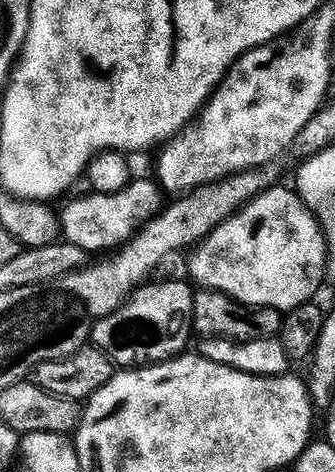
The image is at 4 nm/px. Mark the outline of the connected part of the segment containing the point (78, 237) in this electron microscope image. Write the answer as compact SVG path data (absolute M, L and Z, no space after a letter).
M135 178L130 186L125 187L120 193L111 195L86 193L83 199L68 204L66 212L61 212L60 215L65 242L79 246L89 253L96 251L110 253L129 243L139 231L164 211L163 188L153 178L151 179Z

